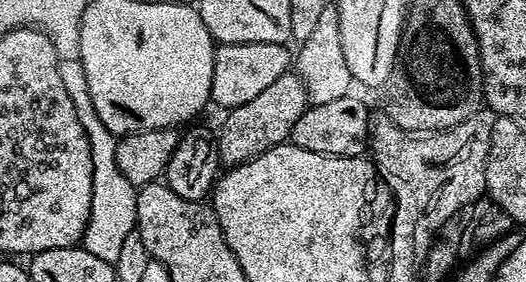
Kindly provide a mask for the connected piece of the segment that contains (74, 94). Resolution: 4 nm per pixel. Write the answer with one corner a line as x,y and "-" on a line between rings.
80,59
58,60
57,68
59,69
59,78
63,80
63,89
67,89
67,97
71,97
71,101
75,105
75,113
78,115
79,121
87,133
87,141
91,145
91,159
93,161
91,213
87,221
83,246
87,249
87,253
95,253
95,257
100,257
102,261
115,265
119,261
119,253
123,250
124,239
128,235
134,234
137,225
138,188
133,187
131,181
127,181
127,177
123,177
123,173
115,161
118,136
113,135
111,129
107,129
107,125
103,125
103,121
99,121
99,113
95,113
95,105
91,105
91,89
87,89
87,73
83,69

